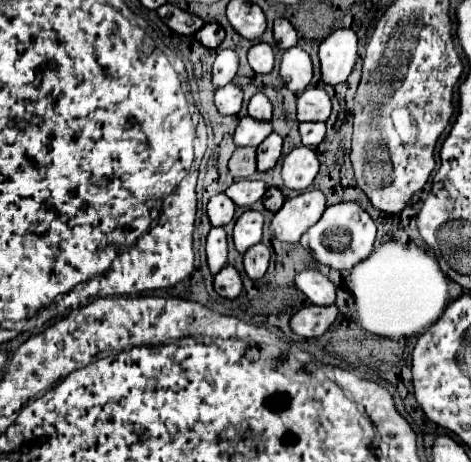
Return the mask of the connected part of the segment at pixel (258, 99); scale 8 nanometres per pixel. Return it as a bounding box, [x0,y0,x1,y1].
[247,93,271,121]

